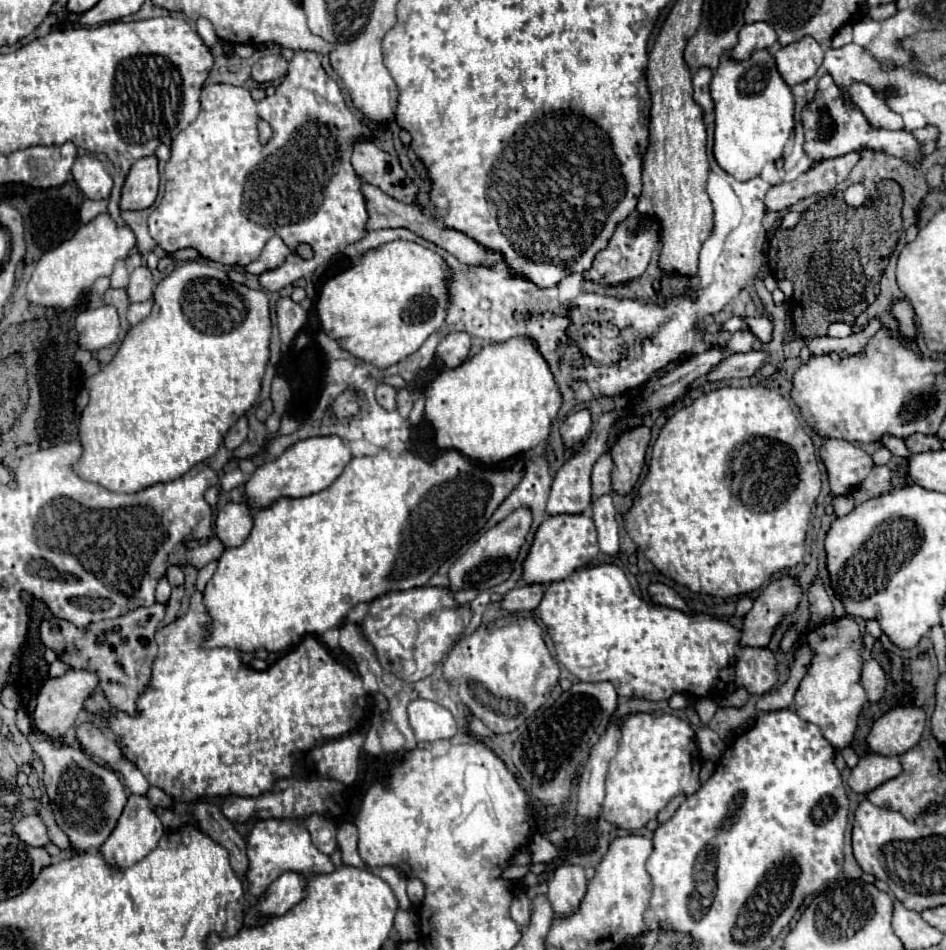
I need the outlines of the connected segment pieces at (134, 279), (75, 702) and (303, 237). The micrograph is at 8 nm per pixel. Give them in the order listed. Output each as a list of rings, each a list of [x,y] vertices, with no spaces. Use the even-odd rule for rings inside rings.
[[[137,267],[131,273],[129,285],[127,285],[127,295],[129,295],[131,303],[149,301],[153,297],[153,275],[147,267]]]
[[[69,669],[63,677],[47,679],[45,685],[39,689],[37,699],[35,699],[37,707],[35,707],[33,717],[35,717],[37,729],[43,731],[49,737],[65,735],[75,725],[75,719],[77,719],[79,711],[83,709],[85,701],[93,695],[97,685],[99,685],[97,671],[89,671],[89,669]]]
[[[297,51],[295,57],[291,59],[289,71],[287,71],[283,83],[277,87],[275,95],[273,97],[265,97],[261,101],[255,101],[245,87],[233,87],[233,85],[223,85],[223,83],[205,85],[205,89],[201,93],[201,113],[199,113],[199,117],[183,133],[179,133],[179,137],[175,137],[175,141],[171,143],[171,159],[167,161],[167,167],[165,167],[165,179],[167,179],[167,183],[165,183],[165,195],[163,195],[161,205],[149,217],[149,233],[151,233],[151,237],[157,241],[157,245],[165,253],[173,253],[173,251],[191,247],[191,249],[197,249],[201,253],[201,257],[205,257],[209,261],[217,261],[217,263],[223,263],[223,265],[237,265],[237,267],[245,267],[251,261],[255,261],[259,257],[261,249],[265,247],[265,243],[273,235],[279,235],[285,241],[285,245],[291,249],[291,255],[287,257],[287,261],[279,269],[259,275],[259,281],[261,286],[267,291],[281,291],[283,287],[295,283],[297,279],[313,273],[321,263],[325,263],[333,255],[341,253],[347,245],[357,243],[357,241],[361,241],[367,235],[365,225],[367,225],[369,213],[367,213],[365,195],[361,191],[363,181],[357,177],[357,173],[355,173],[355,169],[351,165],[351,153],[353,153],[355,141],[375,141],[375,135],[373,135],[373,131],[371,131],[369,125],[361,123],[359,117],[355,117],[351,113],[351,109],[345,103],[345,97],[343,97],[341,87],[337,85],[337,81],[333,77],[327,75],[327,71],[321,65],[321,57],[317,53],[313,53],[313,51]],[[261,119],[267,121],[271,125],[271,129],[273,129],[273,137],[271,137],[271,141],[267,145],[261,145],[259,139],[257,139],[257,123]],[[337,163],[339,163],[339,195],[337,195],[337,199],[325,199],[327,185],[331,185],[333,183],[333,177],[337,175],[335,173],[337,171],[337,167],[335,167]],[[303,243],[311,245],[311,249],[313,249],[313,257],[311,259],[303,259],[297,253],[297,247],[303,245]]]

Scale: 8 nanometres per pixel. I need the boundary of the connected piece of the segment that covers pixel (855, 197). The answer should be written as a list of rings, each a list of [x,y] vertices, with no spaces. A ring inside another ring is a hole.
[[[861,183],[849,185],[849,187],[845,189],[845,201],[847,201],[847,205],[859,207],[859,205],[865,203],[865,199],[867,199],[867,189],[865,189]]]

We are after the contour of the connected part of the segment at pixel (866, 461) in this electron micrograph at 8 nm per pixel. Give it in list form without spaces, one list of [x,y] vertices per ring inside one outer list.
[[[827,439],[821,447],[821,459],[827,467],[833,495],[849,495],[873,467],[873,459],[865,451],[841,439]]]

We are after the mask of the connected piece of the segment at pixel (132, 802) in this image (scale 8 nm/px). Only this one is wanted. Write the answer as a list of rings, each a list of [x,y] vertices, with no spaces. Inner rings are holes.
[[[131,795],[129,797],[129,803],[115,827],[115,831],[111,833],[111,837],[101,845],[99,853],[103,853],[103,857],[107,861],[111,861],[113,865],[119,865],[119,867],[127,867],[127,865],[133,865],[137,861],[141,861],[143,857],[147,857],[159,843],[161,835],[163,835],[163,823],[161,819],[157,817],[155,809],[151,807],[151,801],[147,795]]]

